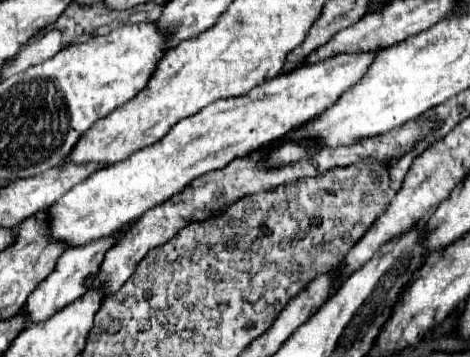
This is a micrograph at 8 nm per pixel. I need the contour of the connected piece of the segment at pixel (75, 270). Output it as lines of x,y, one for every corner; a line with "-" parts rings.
112,235
110,239
100,239
98,243
88,243
86,247
74,247
72,249
66,249
62,253
62,257
58,259
54,271
40,283
40,287
28,297
26,305
24,305
24,311
26,311
26,317
30,323
42,323
44,319
52,317
54,313
58,313
62,307
70,305
72,301
76,301
80,295
86,293
86,277
98,273
98,265
102,263
102,257
104,253
112,247
116,235

